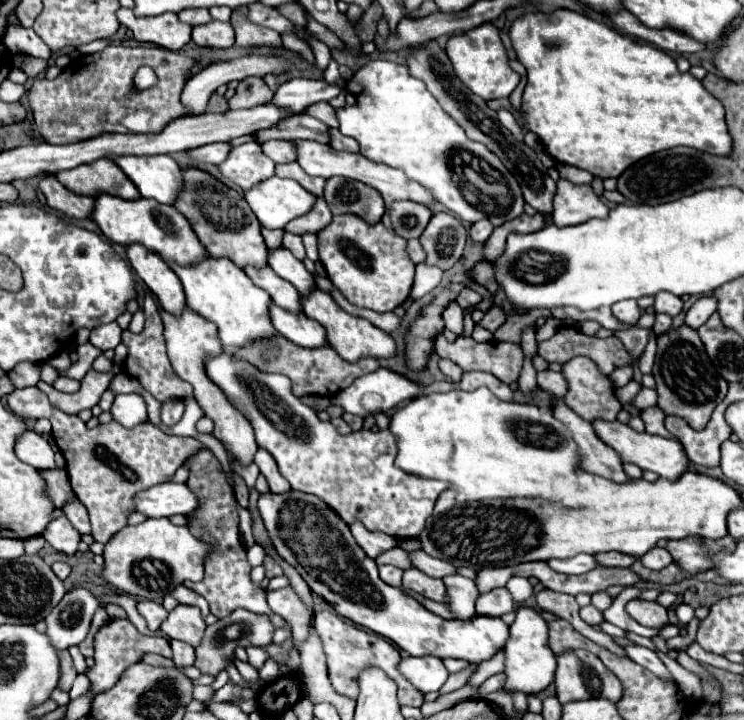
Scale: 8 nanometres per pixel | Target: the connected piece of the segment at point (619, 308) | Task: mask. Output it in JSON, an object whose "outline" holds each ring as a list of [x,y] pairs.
{"outline":[[[619,301],[617,305],[611,307],[611,311],[623,323],[637,323],[637,319],[641,315],[641,311],[637,307],[637,301]]]}

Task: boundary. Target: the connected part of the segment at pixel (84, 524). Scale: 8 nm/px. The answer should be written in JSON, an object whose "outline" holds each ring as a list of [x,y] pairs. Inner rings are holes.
{"outline":[[[73,499],[69,503],[65,503],[61,507],[63,515],[71,521],[71,525],[79,531],[79,533],[91,533],[91,527],[89,527],[89,517],[87,517],[87,509],[81,505],[81,501]]]}

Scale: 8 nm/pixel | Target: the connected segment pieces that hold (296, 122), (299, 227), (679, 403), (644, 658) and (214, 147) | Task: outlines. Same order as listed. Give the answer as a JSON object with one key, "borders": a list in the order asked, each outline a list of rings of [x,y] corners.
{"borders":[[[[291,115],[287,119],[283,119],[281,123],[269,127],[269,129],[261,129],[255,133],[259,143],[265,143],[269,139],[287,139],[287,141],[295,141],[295,139],[311,139],[311,141],[319,141],[319,143],[327,143],[329,141],[329,133],[327,133],[327,125],[305,115]]],[[[317,197],[317,205],[313,205],[313,209],[293,221],[289,221],[289,225],[285,225],[285,231],[291,231],[295,235],[303,235],[303,233],[317,233],[321,231],[325,225],[329,225],[333,213],[329,211],[327,203],[323,197]]],[[[681,325],[679,329],[671,329],[657,337],[657,355],[653,377],[657,381],[657,407],[665,415],[683,417],[693,429],[703,429],[717,407],[717,403],[727,395],[727,383],[711,365],[703,341],[695,329],[689,325]]],[[[623,645],[625,653],[629,659],[633,659],[635,663],[647,667],[649,671],[653,671],[657,677],[661,679],[667,679],[667,681],[673,681],[673,677],[669,675],[669,671],[665,669],[665,665],[661,663],[661,659],[657,657],[655,651],[647,649],[647,647],[641,647],[641,645]]],[[[209,143],[209,145],[201,145],[197,149],[189,149],[187,155],[195,161],[201,161],[201,163],[221,163],[225,161],[227,153],[231,151],[231,147],[227,143]]]]}

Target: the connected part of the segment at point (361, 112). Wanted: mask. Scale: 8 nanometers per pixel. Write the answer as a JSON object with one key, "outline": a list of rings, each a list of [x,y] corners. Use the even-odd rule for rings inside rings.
{"outline":[[[381,59],[363,65],[347,83],[345,107],[335,109],[335,115],[339,121],[339,131],[343,135],[353,137],[359,143],[359,151],[367,159],[405,171],[409,179],[429,187],[437,197],[437,201],[443,203],[455,217],[469,223],[487,217],[493,221],[493,225],[501,225],[523,213],[525,201],[517,179],[483,143],[475,143],[465,135],[465,131],[441,109],[437,99],[425,89],[425,83],[409,73],[407,65],[397,65],[393,61],[381,61]],[[451,149],[467,149],[473,155],[485,159],[491,167],[495,167],[509,185],[511,201],[503,203],[503,207],[501,203],[499,207],[493,205],[489,215],[467,203],[449,175],[447,157]]]}

